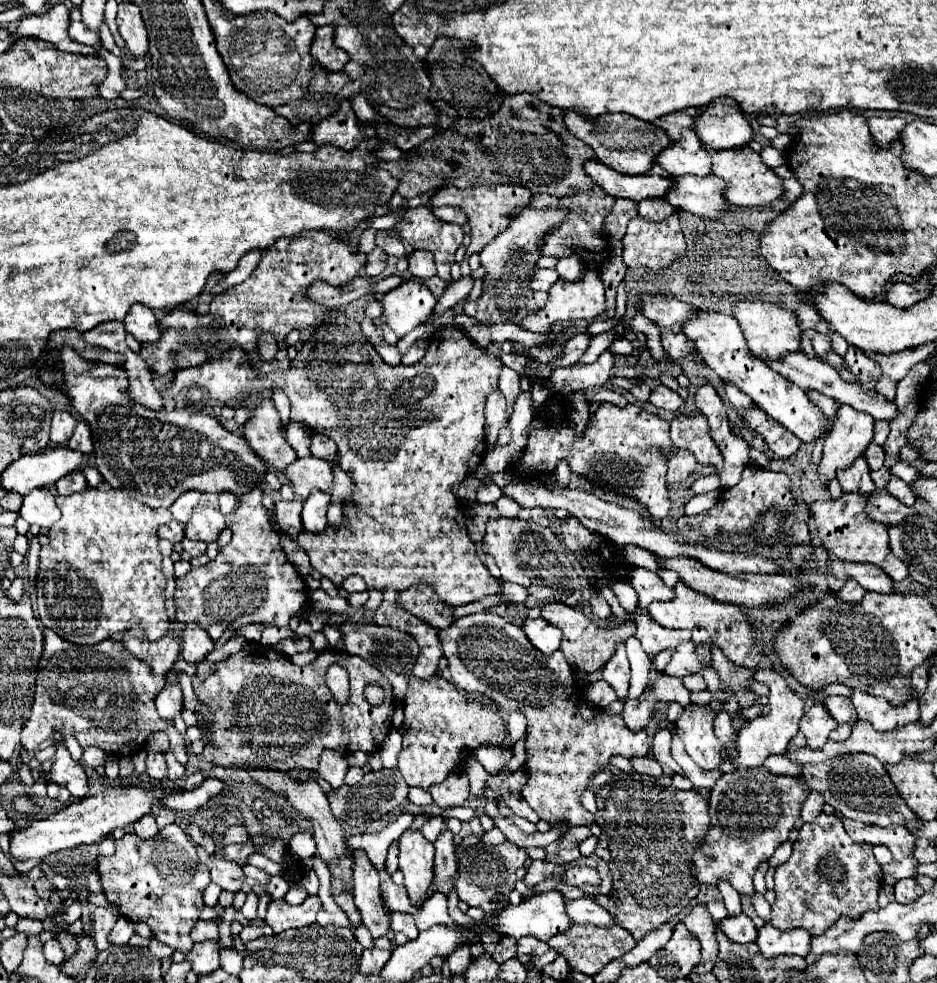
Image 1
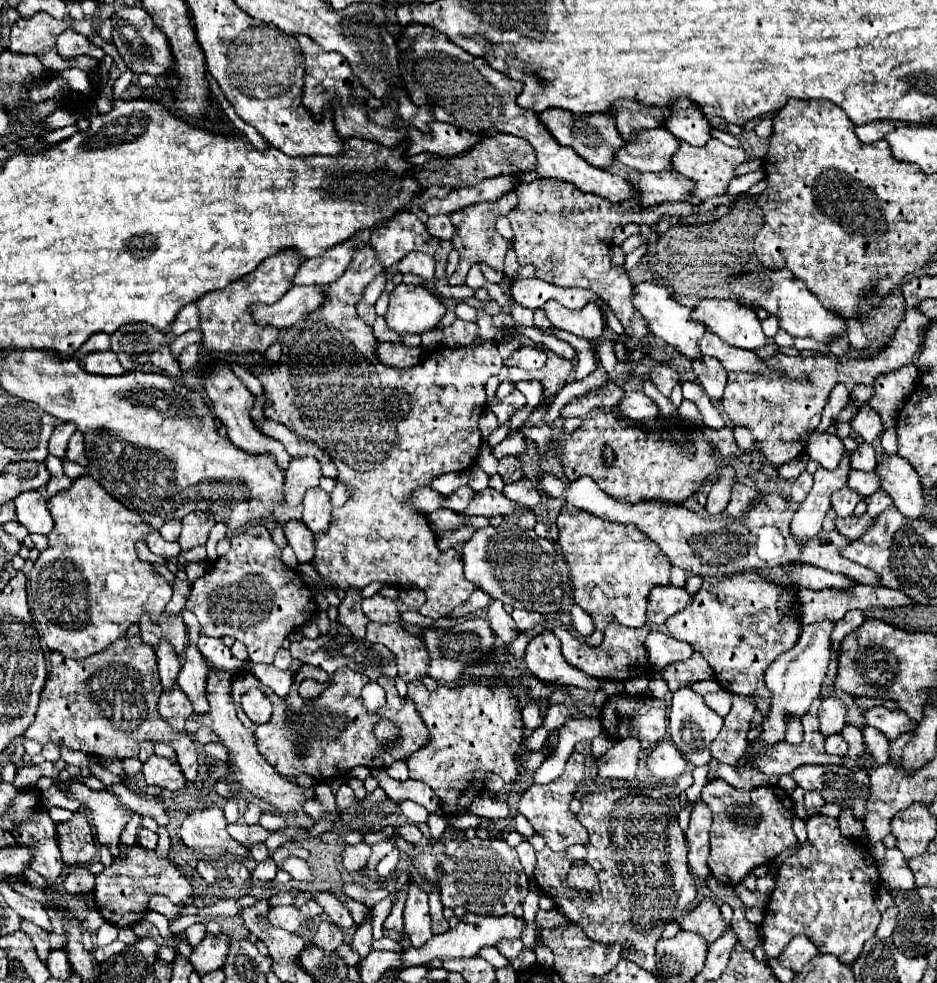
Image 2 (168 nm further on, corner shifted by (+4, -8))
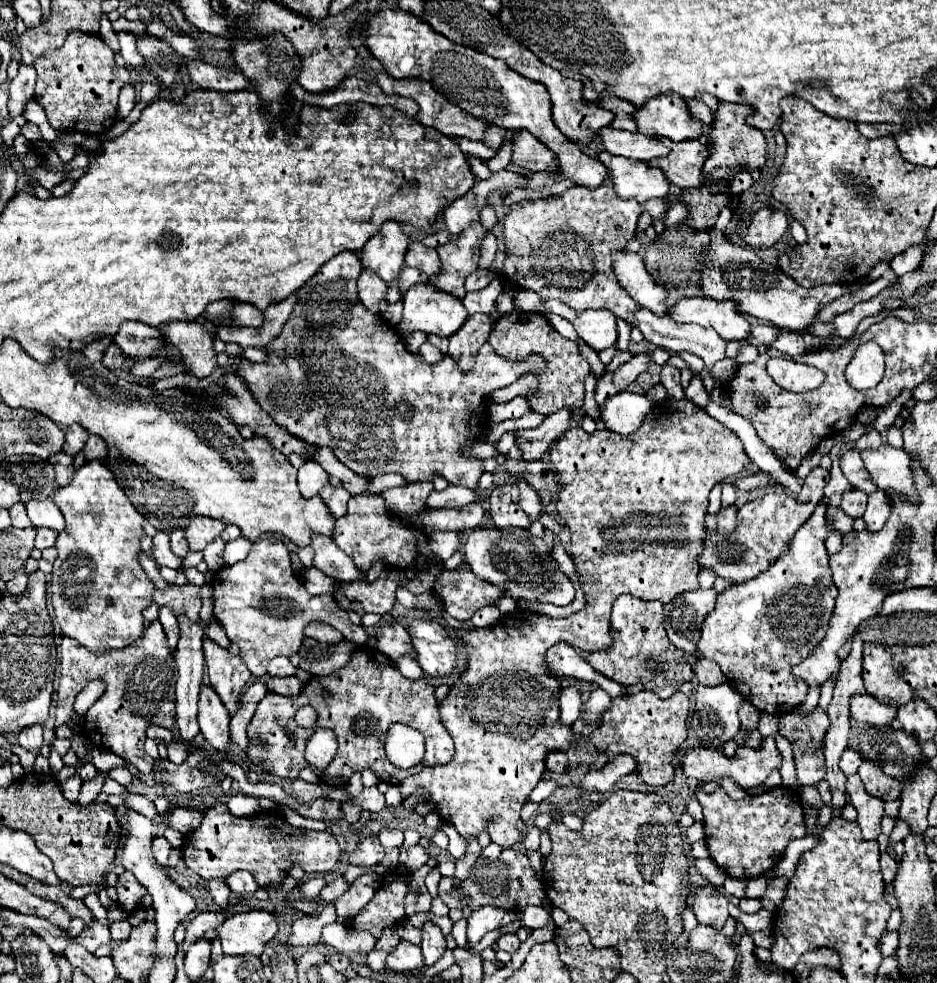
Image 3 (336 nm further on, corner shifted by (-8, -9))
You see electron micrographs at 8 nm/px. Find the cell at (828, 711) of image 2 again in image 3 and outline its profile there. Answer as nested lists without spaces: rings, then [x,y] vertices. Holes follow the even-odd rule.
[[[853,695],[849,701],[849,719],[875,727],[889,727],[897,715],[897,707],[887,707],[871,695]]]

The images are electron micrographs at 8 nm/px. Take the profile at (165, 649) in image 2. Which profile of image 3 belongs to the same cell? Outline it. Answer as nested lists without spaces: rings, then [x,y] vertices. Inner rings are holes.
[[[167,607],[159,609],[159,621],[161,621],[163,629],[165,629],[169,649],[171,649],[171,653],[175,653],[177,651],[177,641],[179,641],[179,623],[177,623],[175,615],[171,615],[171,611],[167,611]]]

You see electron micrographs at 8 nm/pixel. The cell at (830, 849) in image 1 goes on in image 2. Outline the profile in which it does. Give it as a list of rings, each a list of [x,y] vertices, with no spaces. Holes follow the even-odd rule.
[[[815,814],[807,820],[807,844],[801,846],[799,852],[791,854],[783,860],[779,872],[775,890],[771,892],[771,900],[765,906],[765,920],[761,924],[763,934],[763,950],[767,958],[779,958],[779,954],[785,950],[785,946],[791,942],[791,938],[805,934],[823,954],[837,956],[843,964],[851,966],[857,956],[863,950],[863,944],[875,936],[875,930],[881,922],[881,914],[875,906],[875,892],[881,884],[879,872],[875,866],[875,860],[869,852],[869,848],[853,838],[845,838],[839,832],[837,818],[829,818],[823,814]]]

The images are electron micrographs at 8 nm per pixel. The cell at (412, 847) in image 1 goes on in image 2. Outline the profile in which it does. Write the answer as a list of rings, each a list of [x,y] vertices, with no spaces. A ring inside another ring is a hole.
[[[409,884],[409,896],[405,904],[407,904],[405,916],[403,916],[405,934],[409,938],[409,944],[413,948],[419,948],[433,936],[425,884]]]

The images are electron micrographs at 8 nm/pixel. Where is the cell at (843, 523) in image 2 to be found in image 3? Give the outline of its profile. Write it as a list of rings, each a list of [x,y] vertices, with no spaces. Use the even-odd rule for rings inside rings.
[[[827,507],[827,519],[831,519],[833,527],[841,533],[851,533],[851,529],[853,529],[853,519],[849,515],[845,515],[841,509]]]

